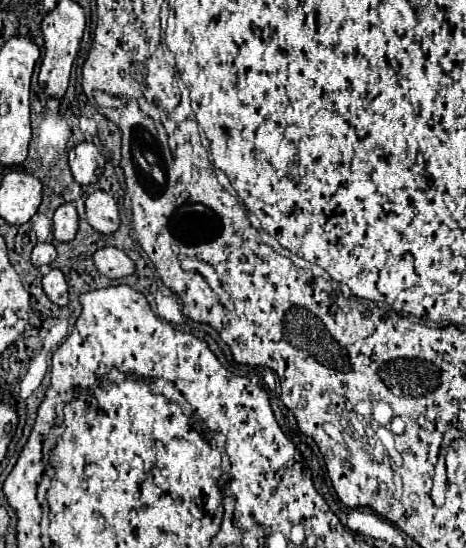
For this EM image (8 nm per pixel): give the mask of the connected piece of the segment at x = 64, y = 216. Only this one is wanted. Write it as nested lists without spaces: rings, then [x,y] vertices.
[[[63,204],[53,216],[53,236],[59,242],[69,242],[77,234],[77,210],[75,204]]]

